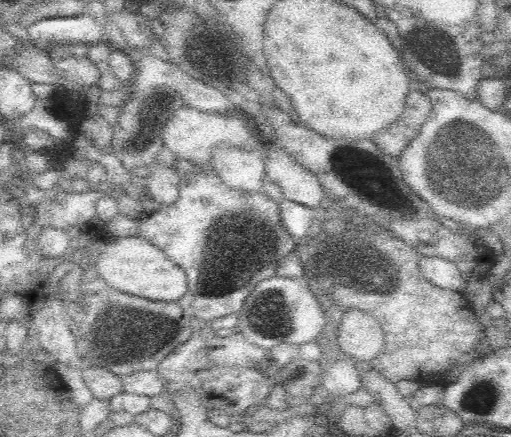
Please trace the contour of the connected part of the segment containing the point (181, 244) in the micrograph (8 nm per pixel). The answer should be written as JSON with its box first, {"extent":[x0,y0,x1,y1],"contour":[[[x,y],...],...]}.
{"extent":[137,167,297,326],"contour":[[[195,167],[193,171],[188,169],[188,173],[181,173],[179,195],[175,203],[159,207],[145,219],[139,220],[137,235],[161,247],[165,255],[187,273],[188,289],[195,295],[187,310],[192,318],[200,319],[211,326],[214,318],[239,313],[245,298],[253,291],[257,282],[276,275],[278,261],[297,247],[297,237],[281,225],[279,205],[261,191],[241,193],[235,189],[227,189],[211,167]]]}

